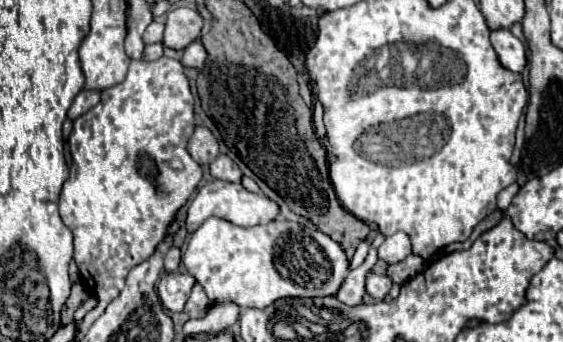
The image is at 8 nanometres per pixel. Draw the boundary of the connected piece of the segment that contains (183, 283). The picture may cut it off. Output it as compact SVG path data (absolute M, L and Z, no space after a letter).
M179 271L165 273L157 285L157 293L163 307L169 311L183 311L193 285L195 279L189 273L179 273Z

